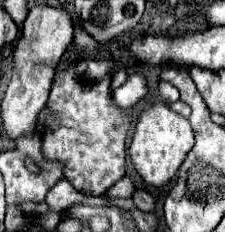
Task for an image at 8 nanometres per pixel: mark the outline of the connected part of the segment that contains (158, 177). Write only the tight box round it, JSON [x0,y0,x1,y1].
[129,102,193,186]

